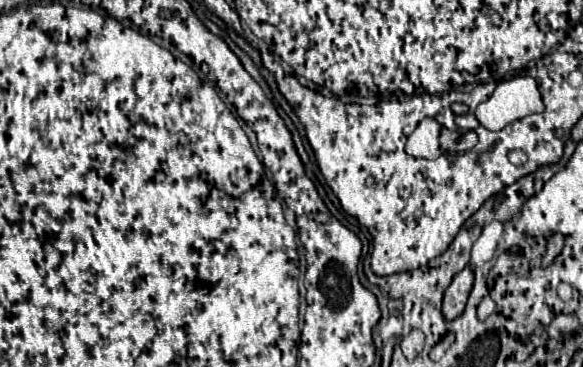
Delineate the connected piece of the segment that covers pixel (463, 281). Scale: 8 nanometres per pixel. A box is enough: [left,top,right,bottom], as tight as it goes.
[442,267,474,321]

